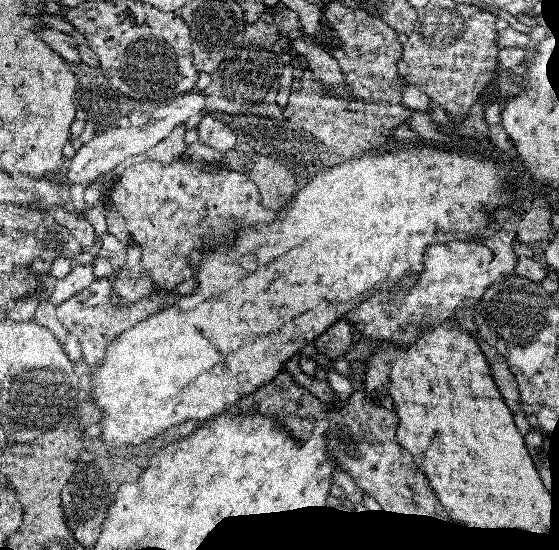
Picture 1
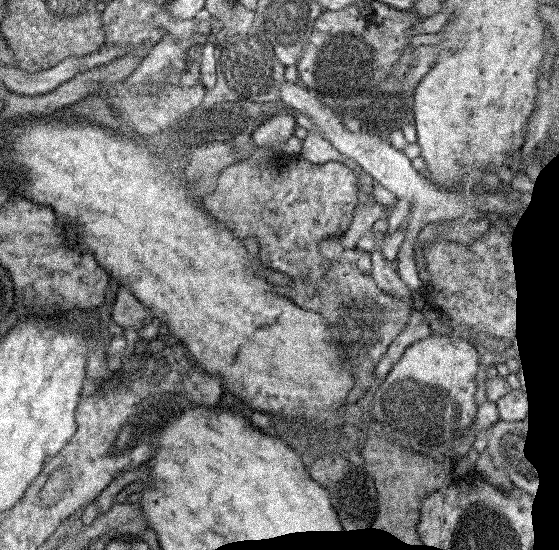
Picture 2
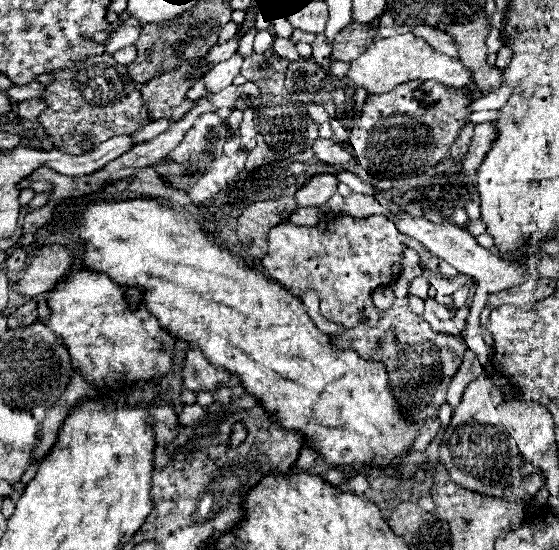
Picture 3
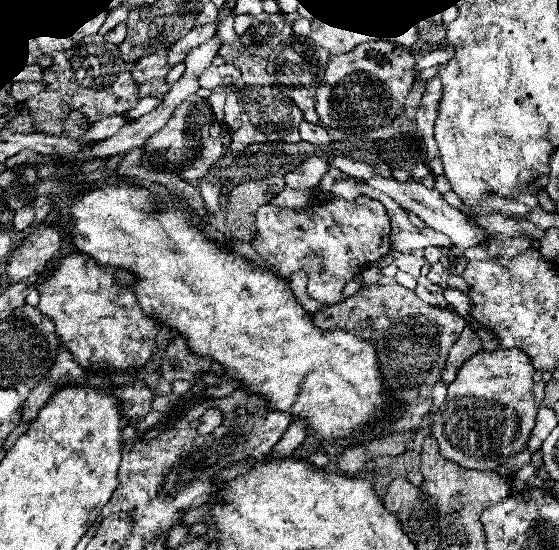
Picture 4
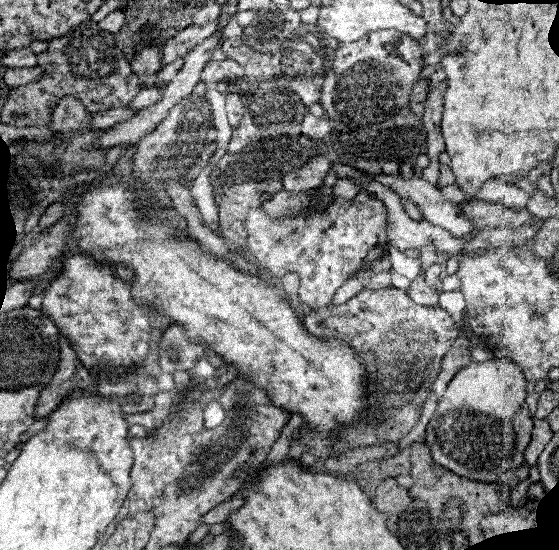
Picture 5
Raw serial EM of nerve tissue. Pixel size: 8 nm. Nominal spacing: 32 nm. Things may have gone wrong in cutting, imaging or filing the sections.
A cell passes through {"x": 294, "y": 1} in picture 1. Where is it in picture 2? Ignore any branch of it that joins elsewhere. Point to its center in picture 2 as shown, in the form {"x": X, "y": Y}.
{"x": 183, "y": 6}

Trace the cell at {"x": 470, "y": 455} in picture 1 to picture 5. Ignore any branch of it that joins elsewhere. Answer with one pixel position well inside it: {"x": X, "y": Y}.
{"x": 64, "y": 489}

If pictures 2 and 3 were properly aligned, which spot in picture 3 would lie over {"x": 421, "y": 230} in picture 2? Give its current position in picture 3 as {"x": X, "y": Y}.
{"x": 487, "y": 300}

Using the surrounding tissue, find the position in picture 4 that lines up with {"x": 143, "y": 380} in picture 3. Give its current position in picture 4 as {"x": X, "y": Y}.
{"x": 124, "y": 367}

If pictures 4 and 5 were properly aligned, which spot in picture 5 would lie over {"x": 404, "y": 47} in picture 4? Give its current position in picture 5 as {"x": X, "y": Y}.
{"x": 415, "y": 38}

